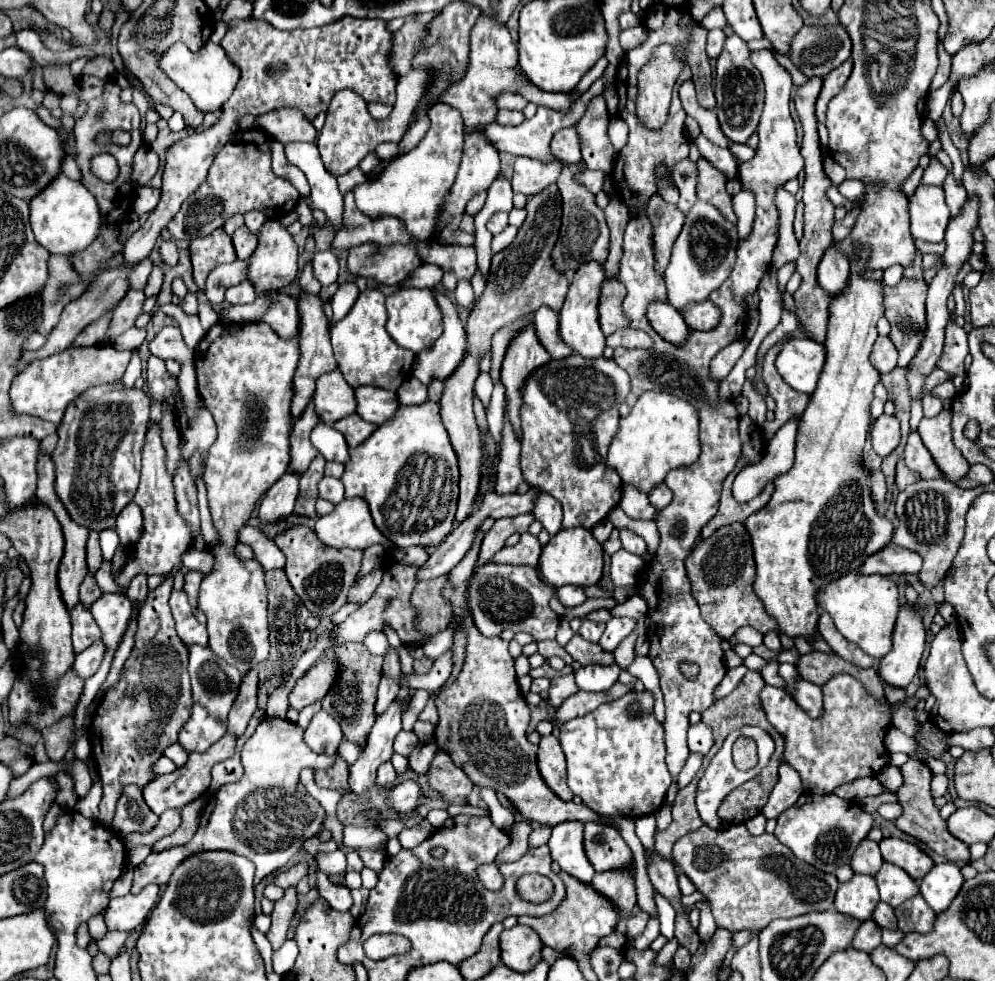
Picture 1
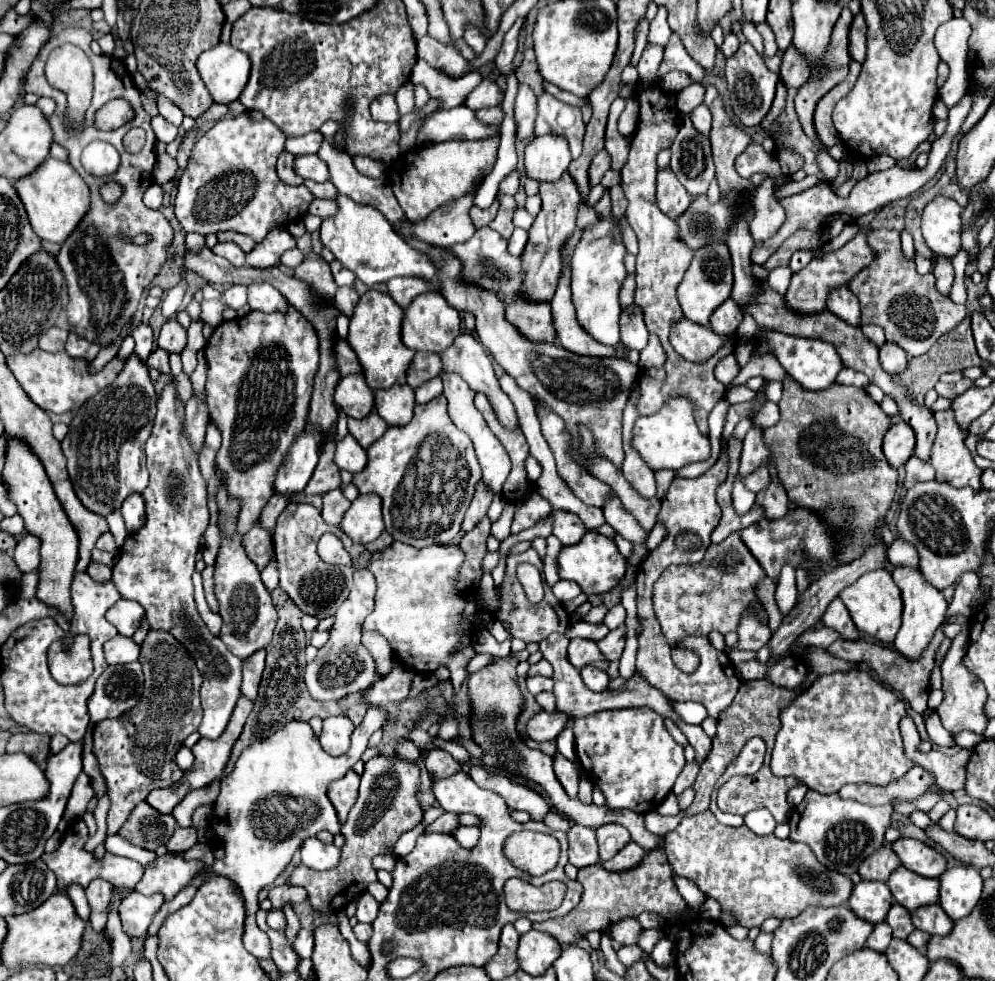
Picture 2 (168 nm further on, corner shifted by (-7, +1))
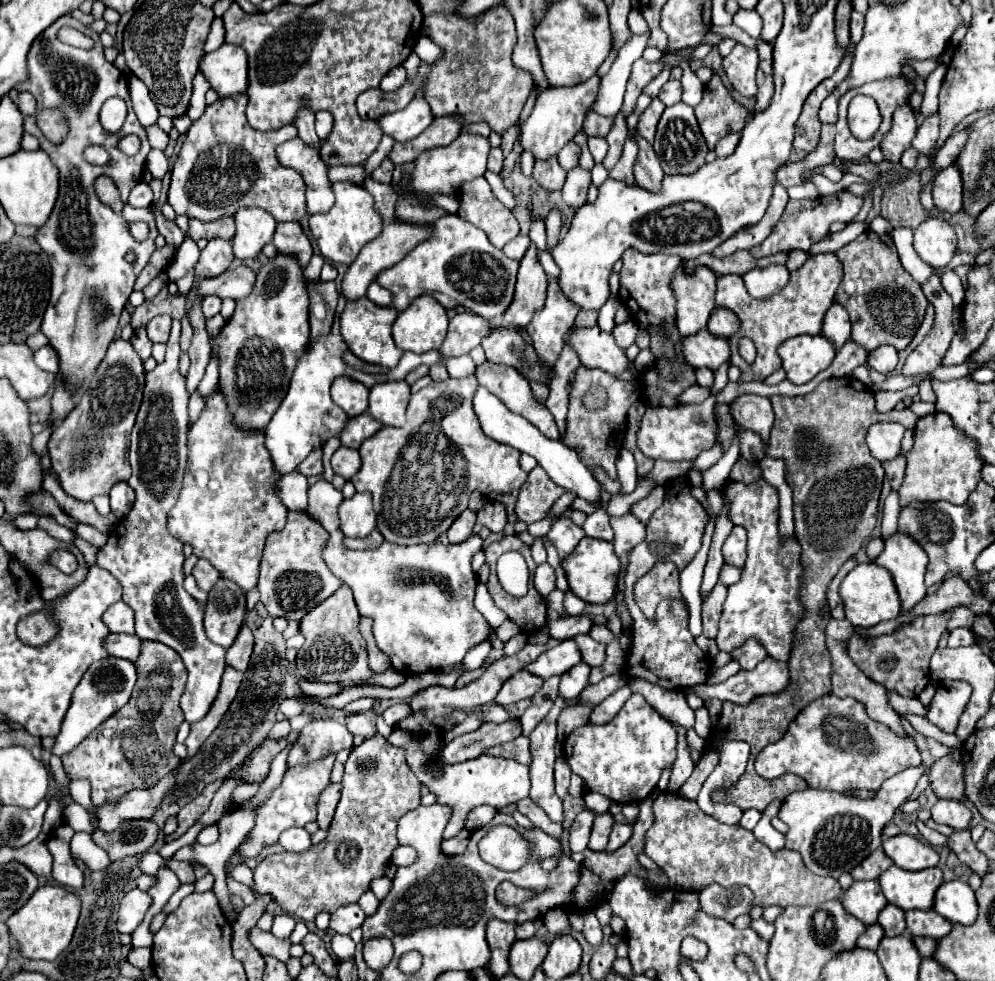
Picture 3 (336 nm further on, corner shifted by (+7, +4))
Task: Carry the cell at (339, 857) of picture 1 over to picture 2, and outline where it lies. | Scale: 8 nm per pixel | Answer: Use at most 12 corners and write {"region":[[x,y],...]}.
{"region":[[304,839],[302,863],[316,871],[336,867],[340,849]]}

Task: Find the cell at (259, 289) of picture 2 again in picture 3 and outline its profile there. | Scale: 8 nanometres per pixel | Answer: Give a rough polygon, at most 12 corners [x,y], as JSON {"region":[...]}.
{"region":[[240,266],[202,280],[202,296],[242,300],[252,292],[256,274]]}

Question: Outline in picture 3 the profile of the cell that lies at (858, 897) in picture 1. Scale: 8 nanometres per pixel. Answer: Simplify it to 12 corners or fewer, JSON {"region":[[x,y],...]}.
{"region":[[876,880],[844,890],[844,910],[866,926],[888,904]]}

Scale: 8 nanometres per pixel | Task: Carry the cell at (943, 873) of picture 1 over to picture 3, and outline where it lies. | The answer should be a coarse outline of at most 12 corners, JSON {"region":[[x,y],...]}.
{"region":[[942,882],[934,910],[946,920],[972,924],[978,916],[968,882]]}

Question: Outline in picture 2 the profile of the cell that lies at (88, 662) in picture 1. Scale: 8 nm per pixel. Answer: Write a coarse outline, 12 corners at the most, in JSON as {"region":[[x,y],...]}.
{"region":[[116,635],[104,643],[106,661],[138,661],[140,645]]}

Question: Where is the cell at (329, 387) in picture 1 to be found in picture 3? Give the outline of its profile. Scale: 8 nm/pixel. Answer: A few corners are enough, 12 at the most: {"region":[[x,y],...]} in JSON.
{"region":[[348,376],[330,388],[332,400],[348,414],[368,408],[368,388]]}

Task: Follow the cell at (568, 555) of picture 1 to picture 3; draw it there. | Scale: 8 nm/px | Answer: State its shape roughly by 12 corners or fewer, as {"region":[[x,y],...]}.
{"region":[[584,536],[560,562],[570,590],[590,604],[616,592],[610,542]]}

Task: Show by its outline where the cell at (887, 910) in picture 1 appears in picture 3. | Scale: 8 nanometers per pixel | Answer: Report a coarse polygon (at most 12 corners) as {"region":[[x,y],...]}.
{"region":[[888,904],[878,914],[886,936],[906,930],[904,910]]}

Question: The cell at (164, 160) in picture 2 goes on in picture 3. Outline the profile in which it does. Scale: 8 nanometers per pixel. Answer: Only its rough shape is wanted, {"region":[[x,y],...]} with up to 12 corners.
{"region":[[150,150],[146,166],[154,178],[168,170],[168,158],[160,150]]}

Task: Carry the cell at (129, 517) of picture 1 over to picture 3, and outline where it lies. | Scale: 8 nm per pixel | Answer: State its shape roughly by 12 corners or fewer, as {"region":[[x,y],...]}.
{"region":[[128,482],[112,486],[110,508],[122,520],[134,504]]}

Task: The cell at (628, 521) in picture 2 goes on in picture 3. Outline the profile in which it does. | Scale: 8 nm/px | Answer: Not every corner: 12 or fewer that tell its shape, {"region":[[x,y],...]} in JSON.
{"region":[[486,386],[474,412],[486,436],[530,454],[562,488],[598,504],[574,450],[546,438]]}

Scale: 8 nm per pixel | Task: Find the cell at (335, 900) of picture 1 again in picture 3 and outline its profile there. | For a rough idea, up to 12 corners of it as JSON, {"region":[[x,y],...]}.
{"region":[[335,934],[331,949],[339,960],[354,957],[349,935]]}

